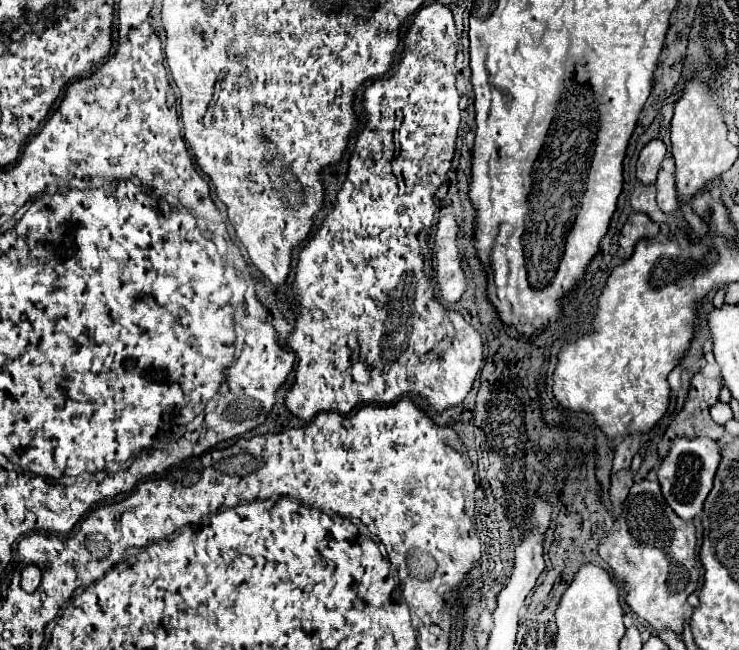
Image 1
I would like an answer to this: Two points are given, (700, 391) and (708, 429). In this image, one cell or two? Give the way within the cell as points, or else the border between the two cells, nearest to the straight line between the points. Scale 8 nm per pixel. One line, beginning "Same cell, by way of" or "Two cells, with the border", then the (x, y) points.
Same cell, by way of (697, 411)

